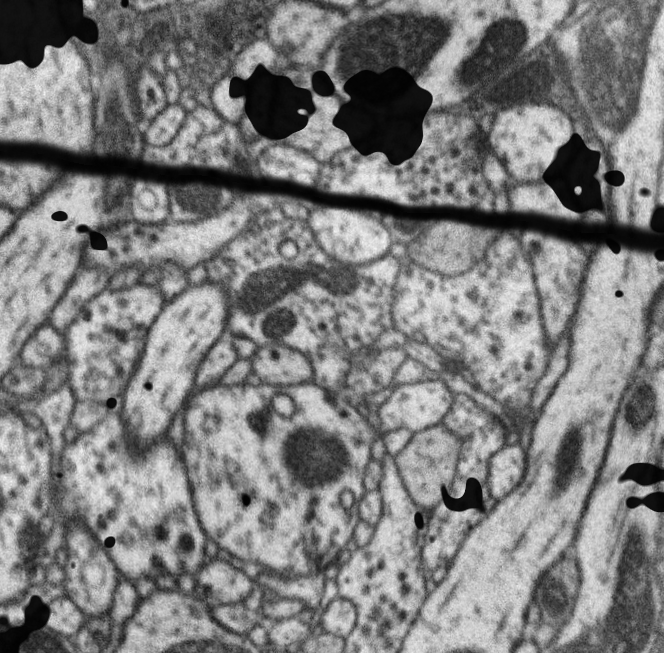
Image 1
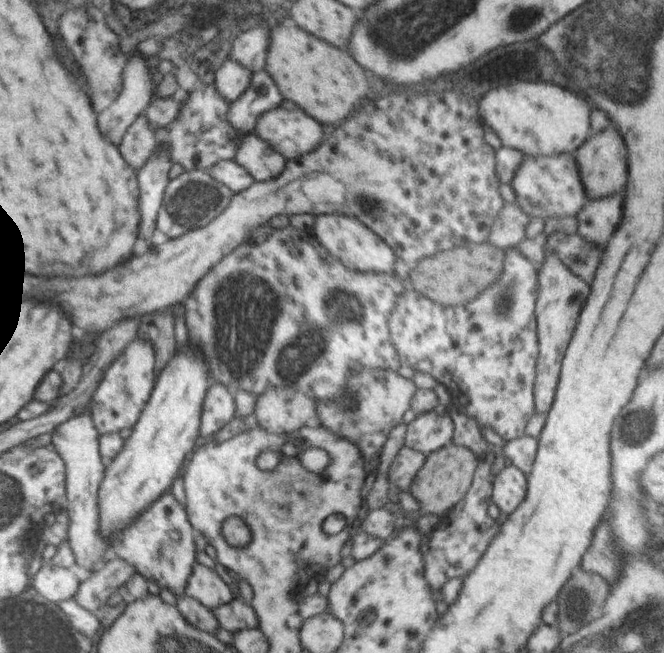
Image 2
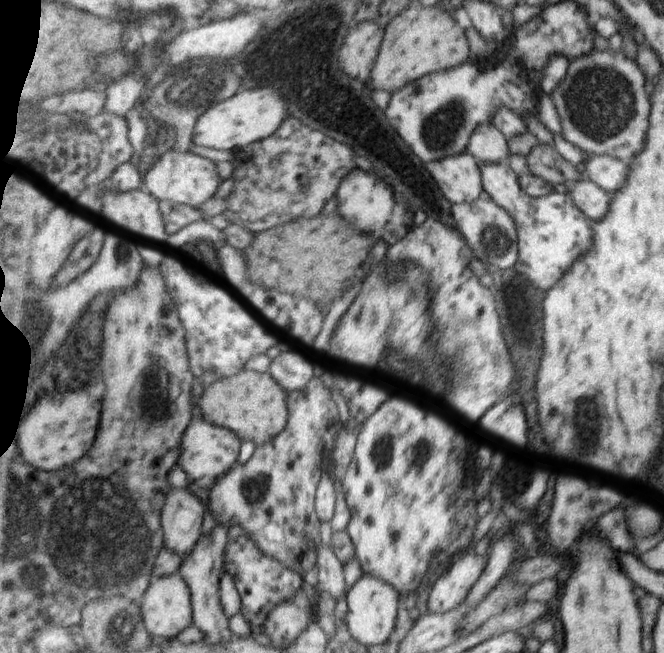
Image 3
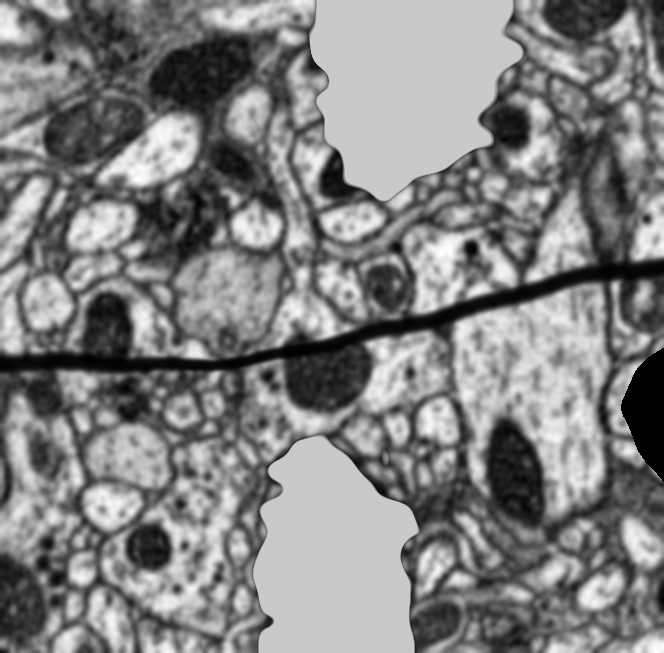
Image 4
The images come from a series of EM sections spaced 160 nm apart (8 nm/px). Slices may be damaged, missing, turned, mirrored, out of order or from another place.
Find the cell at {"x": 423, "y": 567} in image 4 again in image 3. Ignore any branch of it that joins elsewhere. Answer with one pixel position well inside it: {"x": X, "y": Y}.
{"x": 500, "y": 558}

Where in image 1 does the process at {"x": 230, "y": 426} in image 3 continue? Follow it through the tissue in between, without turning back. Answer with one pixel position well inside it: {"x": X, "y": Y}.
{"x": 429, "y": 464}

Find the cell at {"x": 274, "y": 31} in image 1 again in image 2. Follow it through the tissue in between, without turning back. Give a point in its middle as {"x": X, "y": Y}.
{"x": 317, "y": 12}

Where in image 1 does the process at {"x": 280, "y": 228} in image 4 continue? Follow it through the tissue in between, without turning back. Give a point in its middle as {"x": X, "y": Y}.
{"x": 349, "y": 237}

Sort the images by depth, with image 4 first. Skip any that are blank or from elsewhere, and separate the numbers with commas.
4, 3, 2, 1

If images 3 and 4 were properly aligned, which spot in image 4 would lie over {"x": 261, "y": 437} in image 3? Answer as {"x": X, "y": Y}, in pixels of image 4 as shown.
{"x": 159, "y": 495}

